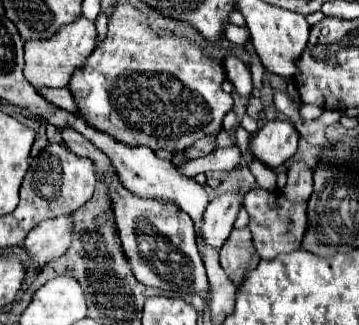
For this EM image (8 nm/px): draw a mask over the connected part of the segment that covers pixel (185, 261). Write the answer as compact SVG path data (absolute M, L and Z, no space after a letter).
M62 128L64 144L78 156L92 158L94 166L98 166L98 174L104 176L104 182L112 196L112 206L116 214L116 226L122 242L122 250L132 266L136 280L144 286L156 286L162 290L172 290L178 294L200 294L208 290L204 262L196 248L194 226L188 214L182 214L170 202L158 202L152 198L140 198L128 192L116 180L116 170L112 168L110 160L104 152L100 152L90 140L86 140L74 128Z

